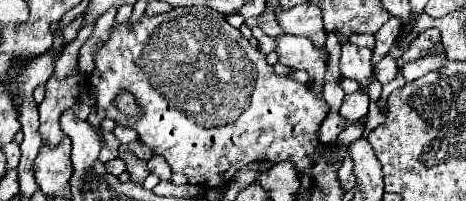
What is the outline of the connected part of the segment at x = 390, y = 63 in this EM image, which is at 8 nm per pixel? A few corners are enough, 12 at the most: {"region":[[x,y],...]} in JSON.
{"region":[[388,54],[374,68],[381,84],[398,73],[396,62]]}

